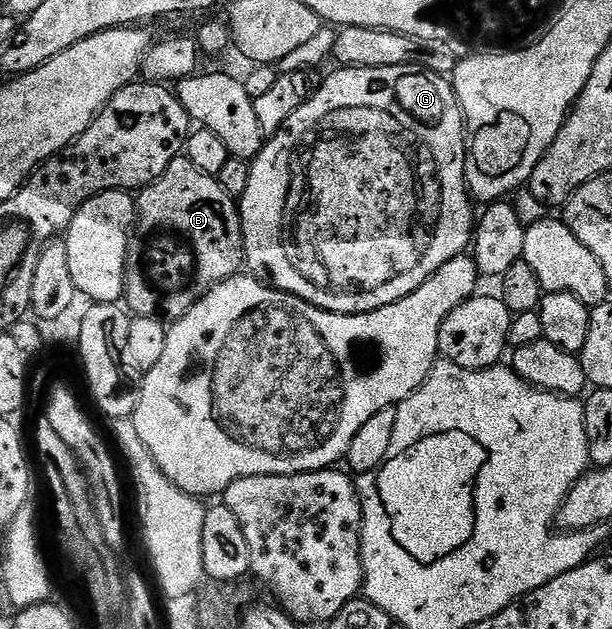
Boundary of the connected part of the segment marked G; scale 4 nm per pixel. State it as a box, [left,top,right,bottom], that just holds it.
[239,67,475,315]

